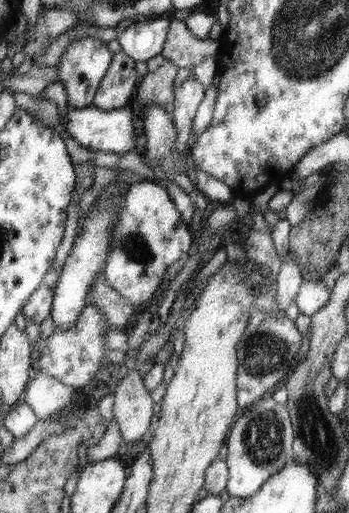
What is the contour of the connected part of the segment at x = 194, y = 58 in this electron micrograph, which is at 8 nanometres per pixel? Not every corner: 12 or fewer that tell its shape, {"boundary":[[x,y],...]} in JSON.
{"boundary":[[172,18],[162,55],[193,71],[220,39],[197,39]]}

